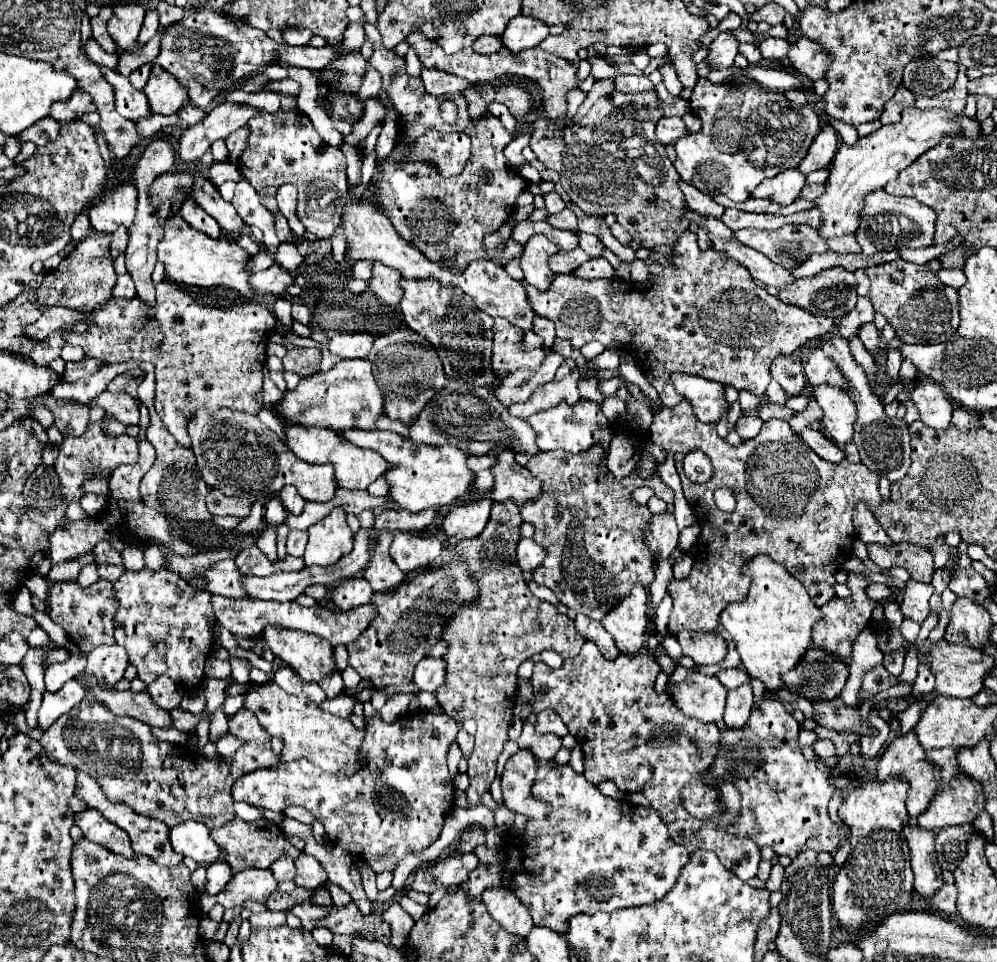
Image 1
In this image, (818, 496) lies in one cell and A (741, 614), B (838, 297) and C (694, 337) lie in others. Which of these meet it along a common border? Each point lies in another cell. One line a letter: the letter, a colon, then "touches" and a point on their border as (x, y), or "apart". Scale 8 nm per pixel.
A: touches (750, 582)
B: apart
C: touches (670, 406)

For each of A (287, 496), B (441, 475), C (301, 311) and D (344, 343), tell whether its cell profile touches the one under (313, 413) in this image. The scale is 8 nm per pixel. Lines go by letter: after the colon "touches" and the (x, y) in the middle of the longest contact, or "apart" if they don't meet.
A: apart
B: touches (357, 428)
C: apart
D: touches (354, 358)

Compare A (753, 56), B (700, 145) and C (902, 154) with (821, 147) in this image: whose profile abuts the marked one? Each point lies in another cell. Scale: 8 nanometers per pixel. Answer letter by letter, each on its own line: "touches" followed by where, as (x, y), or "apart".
A: apart
B: touches (810, 144)
C: touches (834, 156)

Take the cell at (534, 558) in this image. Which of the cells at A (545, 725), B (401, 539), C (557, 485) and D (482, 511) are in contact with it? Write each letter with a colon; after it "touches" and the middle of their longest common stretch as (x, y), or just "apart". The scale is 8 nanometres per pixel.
A: apart
B: apart
C: touches (543, 550)
D: apart

